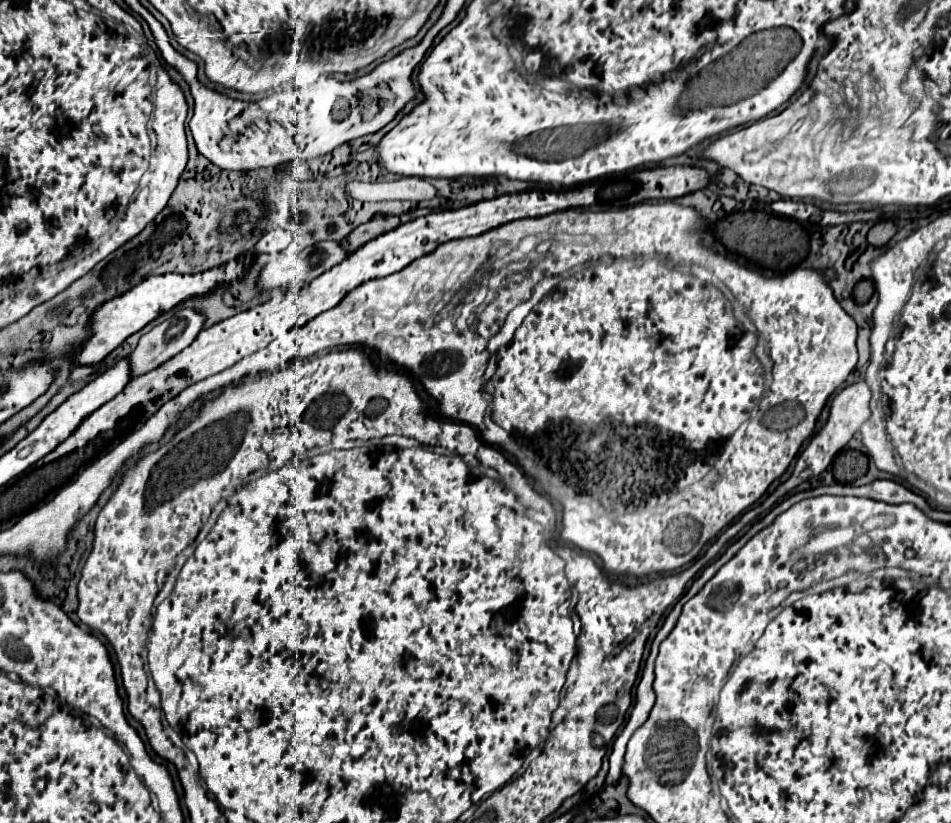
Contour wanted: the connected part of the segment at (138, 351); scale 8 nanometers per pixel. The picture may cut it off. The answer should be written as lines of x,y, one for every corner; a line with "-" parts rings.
174,309
170,313
172,317
162,321
160,325
156,325
152,331
148,331
146,335
142,335
138,347
134,349
134,353
130,355
130,379
136,379
140,375
150,373
152,369
156,369
158,365
166,363
170,357
178,355
182,349
186,349
194,337
202,331
202,317
198,317
198,313
194,313
192,309

